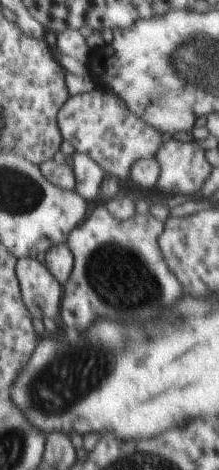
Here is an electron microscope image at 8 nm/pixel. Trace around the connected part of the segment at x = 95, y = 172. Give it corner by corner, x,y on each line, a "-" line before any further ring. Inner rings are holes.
75,151
69,161
77,177
77,187
87,201
96,199
101,193
101,183
105,178
102,166
90,154

